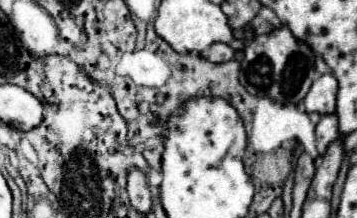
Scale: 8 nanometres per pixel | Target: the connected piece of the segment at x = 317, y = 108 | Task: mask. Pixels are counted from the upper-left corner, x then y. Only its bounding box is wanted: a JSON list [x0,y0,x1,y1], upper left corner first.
[304,75,338,115]

